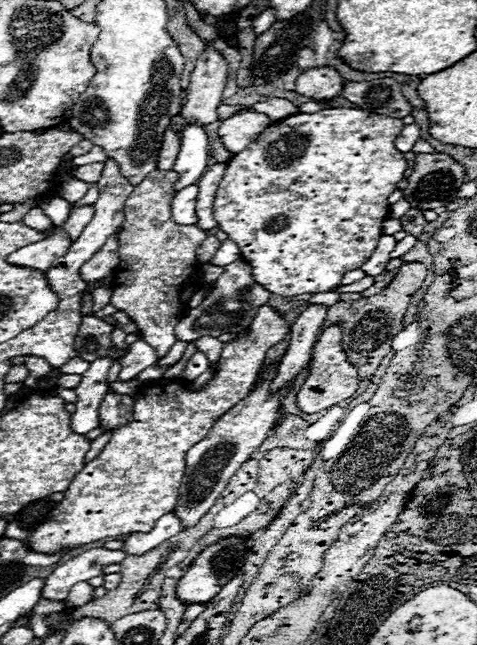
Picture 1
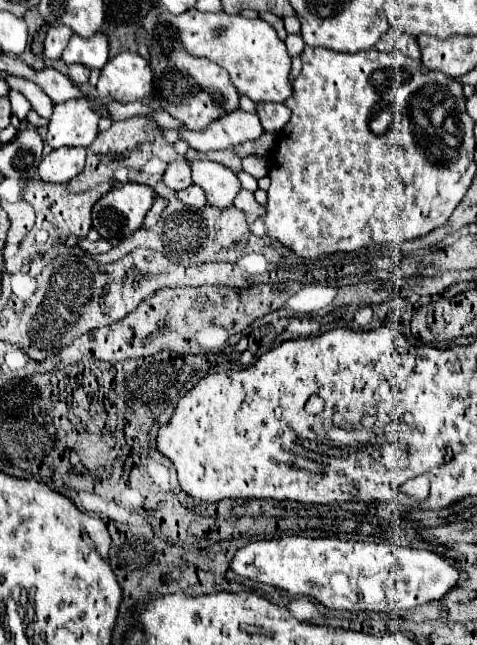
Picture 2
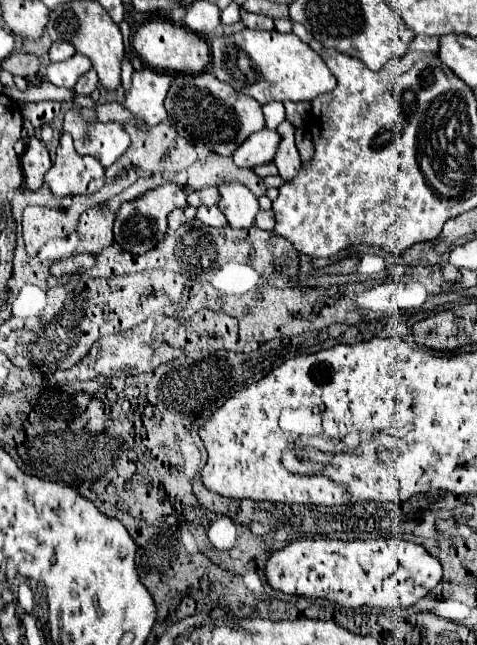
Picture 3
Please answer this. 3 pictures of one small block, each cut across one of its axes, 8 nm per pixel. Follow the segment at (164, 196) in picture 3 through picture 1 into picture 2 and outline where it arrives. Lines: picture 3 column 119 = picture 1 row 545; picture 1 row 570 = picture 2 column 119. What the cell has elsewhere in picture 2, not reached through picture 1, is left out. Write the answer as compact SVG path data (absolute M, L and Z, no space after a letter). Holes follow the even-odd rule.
M126 182L114 186L92 206L92 228L106 240L122 240L142 226L152 202L154 190L146 184Z

